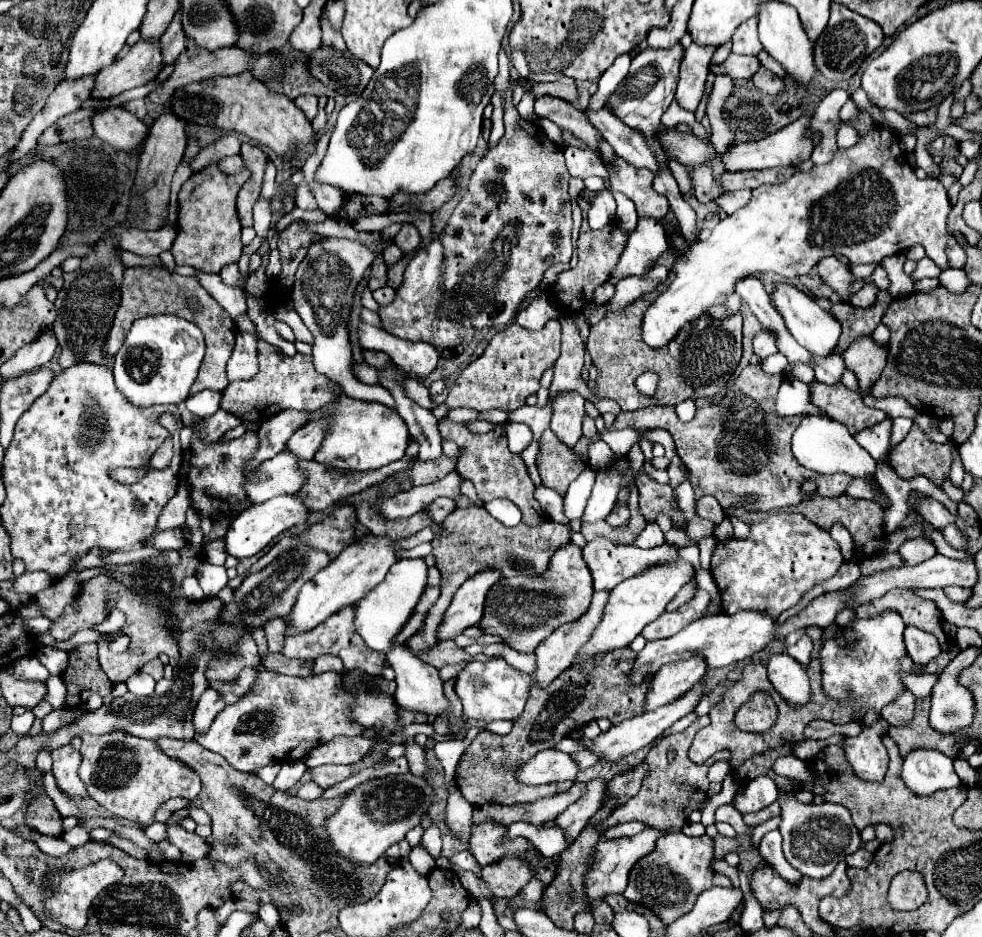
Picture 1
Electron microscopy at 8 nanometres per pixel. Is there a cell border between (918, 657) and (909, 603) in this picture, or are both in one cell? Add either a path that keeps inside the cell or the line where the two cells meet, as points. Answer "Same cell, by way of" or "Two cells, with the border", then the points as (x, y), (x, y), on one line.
Two cells, with the border (905, 625), (914, 625), (920, 628), (920, 630), (924, 630), (924, 632), (934, 634), (939, 642), (941, 652)

